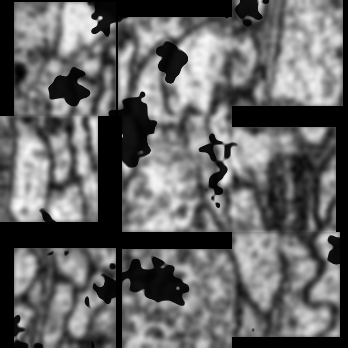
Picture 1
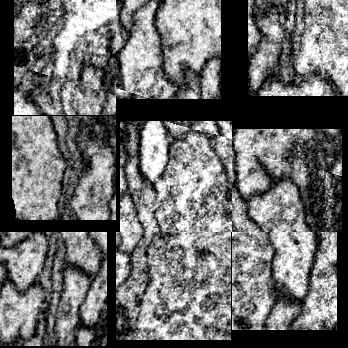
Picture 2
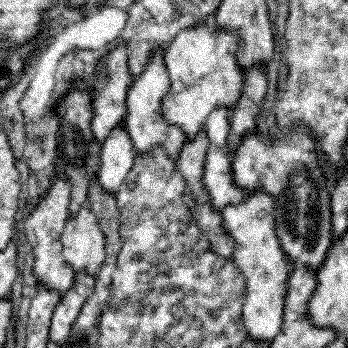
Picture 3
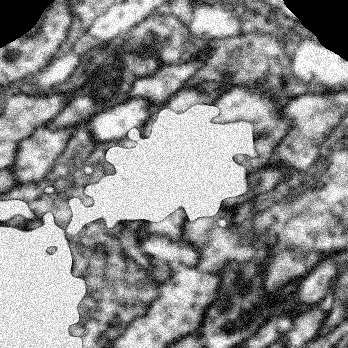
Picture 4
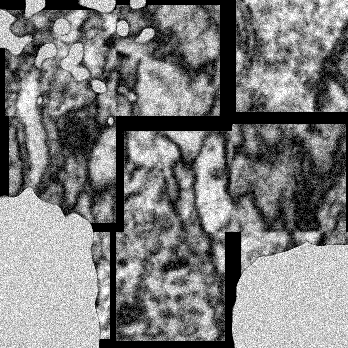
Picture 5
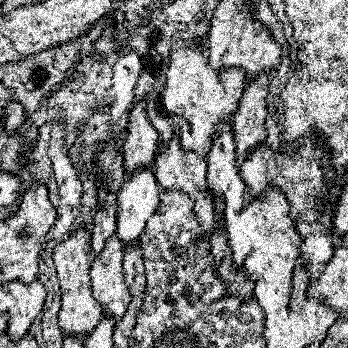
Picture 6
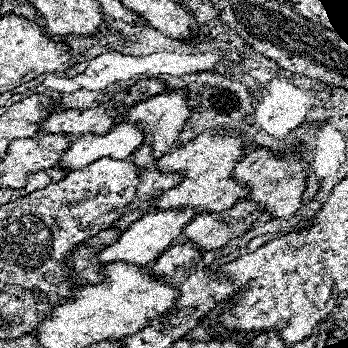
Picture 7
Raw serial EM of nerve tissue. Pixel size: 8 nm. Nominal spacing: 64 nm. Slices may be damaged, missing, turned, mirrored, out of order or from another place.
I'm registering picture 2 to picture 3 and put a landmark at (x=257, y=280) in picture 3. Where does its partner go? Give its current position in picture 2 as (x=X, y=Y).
(x=283, y=248)

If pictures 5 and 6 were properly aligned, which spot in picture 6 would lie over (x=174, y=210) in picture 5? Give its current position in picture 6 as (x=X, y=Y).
(x=204, y=224)

